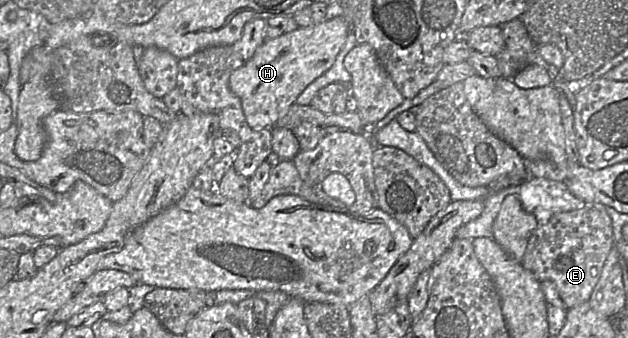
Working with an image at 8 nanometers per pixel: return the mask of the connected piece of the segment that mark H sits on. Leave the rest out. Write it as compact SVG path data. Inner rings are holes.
M338 16L329 20L325 19L317 25L299 27L279 37L265 40L250 60L232 72L229 80L231 91L241 100L242 110L249 126L255 130L273 128L277 121L286 114L289 107L295 103L302 91L333 66L349 32L347 21L344 17Z

